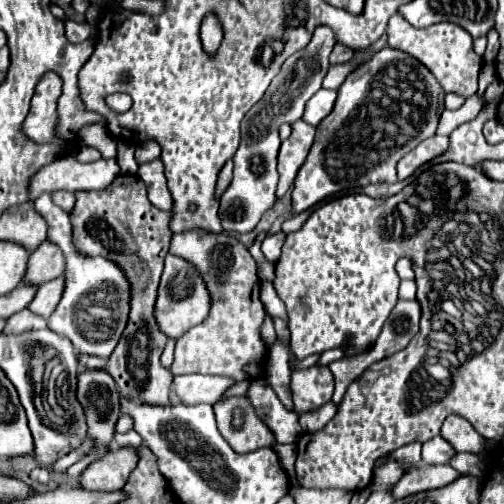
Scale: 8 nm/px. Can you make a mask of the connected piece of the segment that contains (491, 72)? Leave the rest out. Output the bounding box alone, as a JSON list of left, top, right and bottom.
[477,64,497,94]

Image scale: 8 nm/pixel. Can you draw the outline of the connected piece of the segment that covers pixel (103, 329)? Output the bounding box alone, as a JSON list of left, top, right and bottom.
[35,194,129,358]

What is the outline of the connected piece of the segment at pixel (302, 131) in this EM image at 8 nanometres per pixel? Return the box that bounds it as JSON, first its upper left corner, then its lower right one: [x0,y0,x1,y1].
[277,120,315,198]

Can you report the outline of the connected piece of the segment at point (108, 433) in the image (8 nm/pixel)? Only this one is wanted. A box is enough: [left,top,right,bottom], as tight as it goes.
[77,370,119,444]

